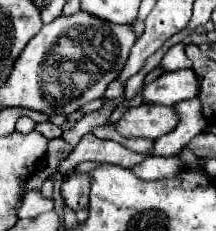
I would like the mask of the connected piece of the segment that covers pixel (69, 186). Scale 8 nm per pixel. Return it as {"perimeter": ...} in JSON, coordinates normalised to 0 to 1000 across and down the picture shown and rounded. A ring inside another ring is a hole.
{"perimeter":[[[329,745],[282,805],[301,883],[319,900],[338,900],[347,918],[375,900],[403,900],[403,883],[412,883],[412,823],[421,823],[412,779],[421,779],[412,745]]]}

